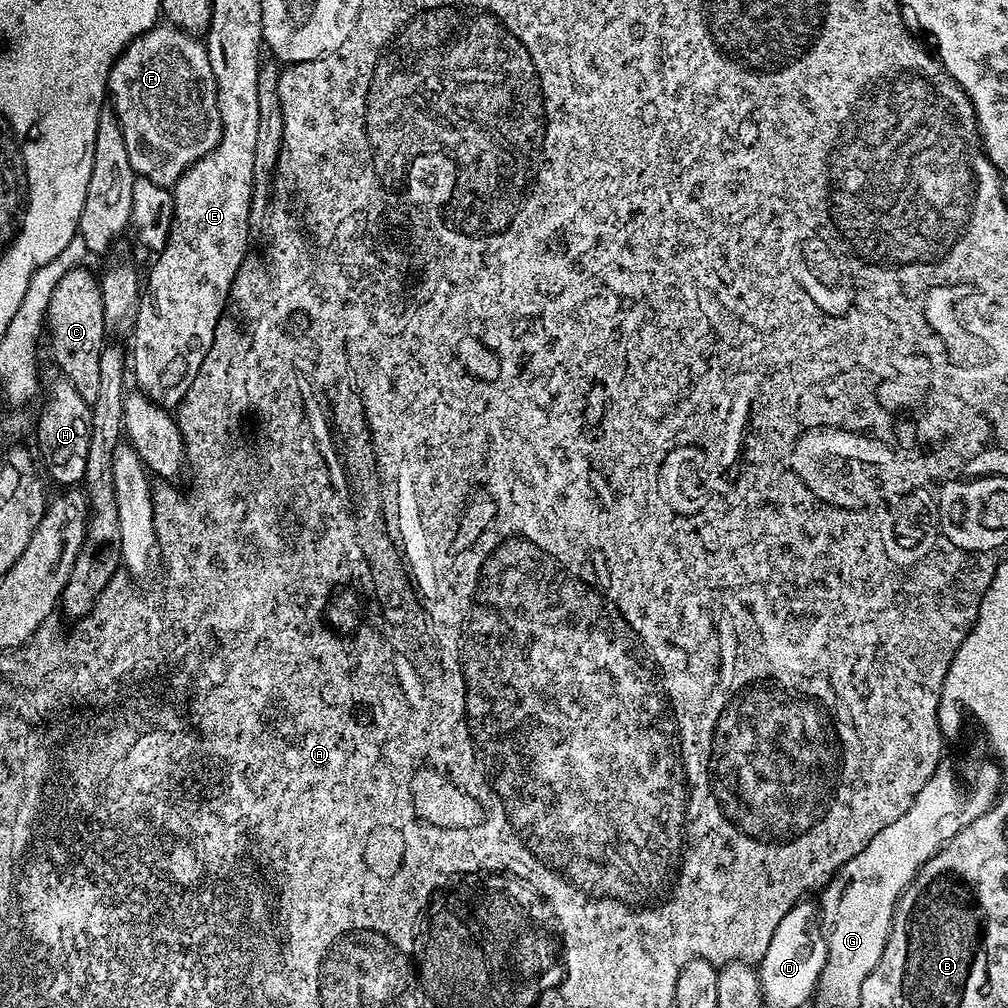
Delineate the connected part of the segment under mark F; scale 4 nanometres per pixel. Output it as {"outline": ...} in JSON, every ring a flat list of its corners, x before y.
{"outline":[[171,22,157,23,155,28,131,40,108,71,107,95,126,138,126,154,130,154,130,166,137,176,144,176,158,186,171,189,190,165,218,146,222,122,214,70,210,70,205,41]]}

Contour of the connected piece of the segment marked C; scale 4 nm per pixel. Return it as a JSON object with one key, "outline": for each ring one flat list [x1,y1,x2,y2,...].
{"outline":[[77,266,68,271,51,295,50,305,45,316,46,328,50,334,52,356,59,373,78,390,82,400,89,406,96,402,99,395,99,363,101,350,106,346,104,334,107,326,103,318,103,298,99,279]]}

